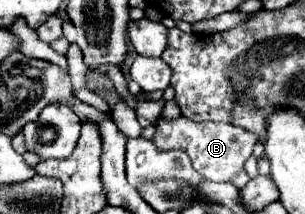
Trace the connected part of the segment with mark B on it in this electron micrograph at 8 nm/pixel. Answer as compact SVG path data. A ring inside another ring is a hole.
M180 116L174 120L158 120L152 142L160 150L182 148L192 158L196 172L214 182L228 182L240 170L244 170L244 162L252 156L252 148L258 142L258 136L226 122L192 122Z

